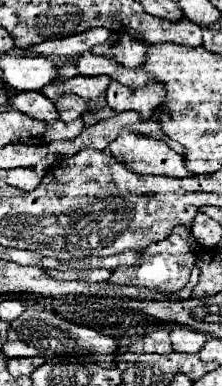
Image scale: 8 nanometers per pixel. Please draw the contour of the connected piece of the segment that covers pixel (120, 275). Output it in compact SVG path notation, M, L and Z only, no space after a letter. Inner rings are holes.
M177 227L175 231L171 231L171 235L167 239L163 239L157 245L151 245L151 249L141 251L143 259L139 261L139 265L135 267L119 267L113 271L109 283L127 283L127 285L143 285L147 289L155 289L155 291L163 291L163 293L175 293L189 283L189 275L191 269L195 267L195 257L199 253L199 243L195 241L195 237L191 235L189 229L185 227Z

